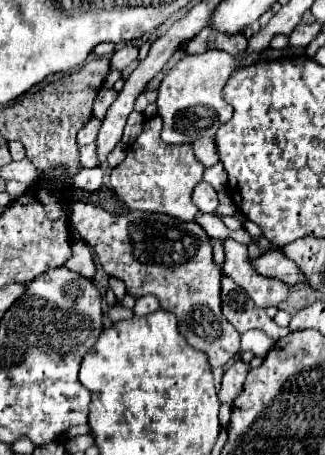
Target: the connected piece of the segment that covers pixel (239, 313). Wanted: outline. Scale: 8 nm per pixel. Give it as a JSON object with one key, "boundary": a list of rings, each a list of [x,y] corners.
{"boundary":[[[223,275],[223,279],[221,279],[221,305],[223,305],[225,319],[239,333],[245,333],[249,329],[261,329],[275,341],[289,333],[287,327],[279,327],[273,319],[269,319],[265,309],[261,309],[253,301],[249,301],[247,293],[227,275]]]}

